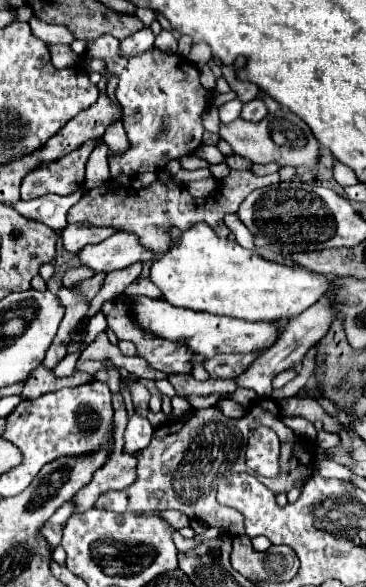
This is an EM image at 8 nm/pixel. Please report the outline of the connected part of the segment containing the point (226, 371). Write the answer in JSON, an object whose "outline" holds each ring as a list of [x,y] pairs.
{"outline":[[[259,351],[237,353],[237,355],[223,353],[223,355],[215,355],[211,359],[203,359],[201,355],[193,355],[191,365],[203,363],[203,367],[211,375],[211,379],[231,379],[231,377],[239,377],[257,357],[259,357]]]}

